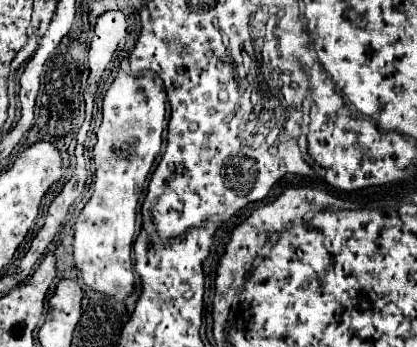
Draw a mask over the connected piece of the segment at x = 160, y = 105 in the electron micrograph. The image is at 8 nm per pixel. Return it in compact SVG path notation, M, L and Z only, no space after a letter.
M120 71L104 95L102 125L94 147L94 193L74 225L74 265L88 289L126 303L136 289L132 267L134 221L140 193L162 147L166 121L166 91L152 75Z

